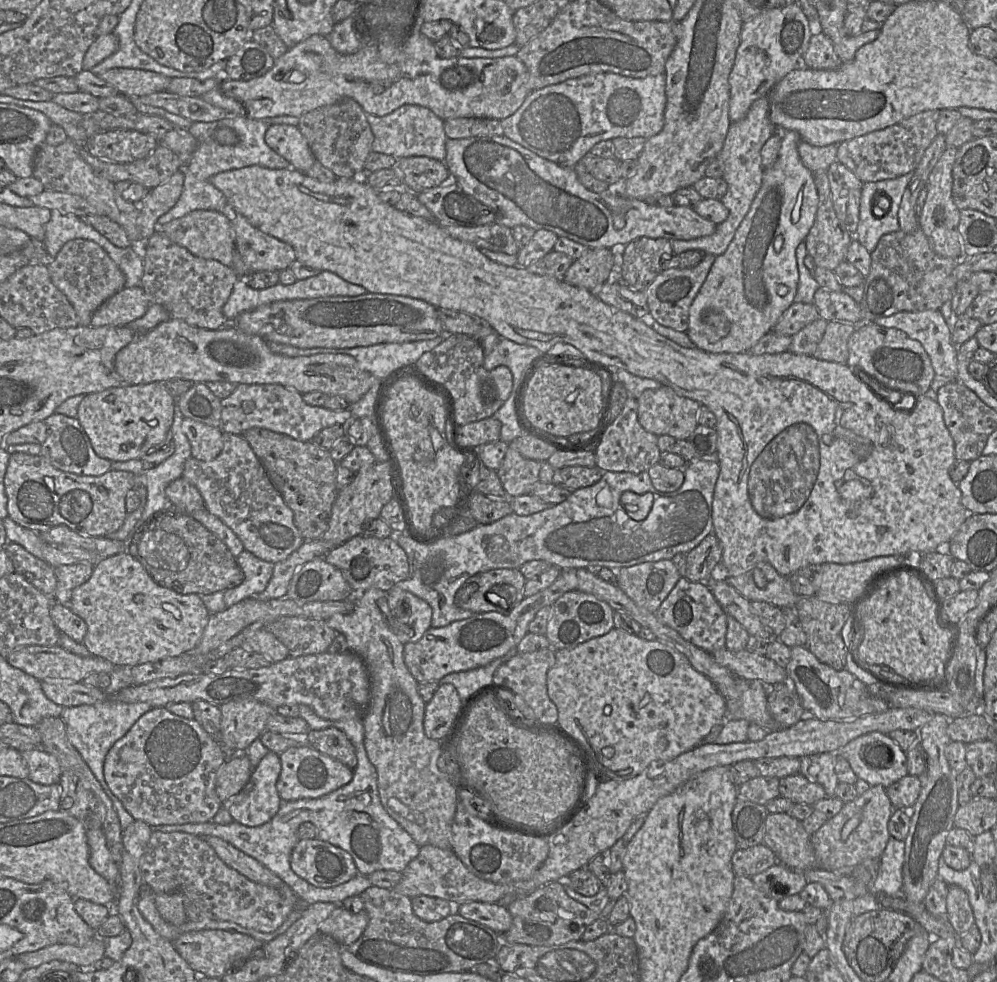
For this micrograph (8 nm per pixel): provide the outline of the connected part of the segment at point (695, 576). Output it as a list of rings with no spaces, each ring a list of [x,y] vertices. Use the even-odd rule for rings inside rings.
[[[712,531],[686,554],[686,569],[683,577],[691,582],[705,582],[715,566],[721,563],[721,558],[721,544]]]

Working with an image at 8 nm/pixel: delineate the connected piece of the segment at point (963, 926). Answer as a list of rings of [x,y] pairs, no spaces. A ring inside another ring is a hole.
[[[948,886],[947,919],[956,936],[961,936],[975,925],[974,914],[967,893],[959,886]]]

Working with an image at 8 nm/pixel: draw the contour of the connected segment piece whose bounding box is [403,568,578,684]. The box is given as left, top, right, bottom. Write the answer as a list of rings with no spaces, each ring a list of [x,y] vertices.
[[[561,569],[560,575],[547,588],[538,593],[524,598],[508,614],[498,612],[477,613],[472,617],[454,621],[444,627],[430,627],[417,642],[408,642],[404,645],[404,662],[415,680],[420,683],[439,681],[444,676],[454,673],[467,671],[488,665],[496,658],[505,655],[512,647],[518,645],[521,639],[528,633],[528,625],[535,617],[536,613],[545,606],[552,606],[556,600],[564,593],[577,588],[576,569]]]

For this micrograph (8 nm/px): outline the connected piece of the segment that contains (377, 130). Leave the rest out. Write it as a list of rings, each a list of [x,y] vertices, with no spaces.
[[[403,105],[386,116],[366,113],[366,119],[374,135],[372,151],[391,155],[396,159],[422,156],[444,162],[447,136],[444,120],[430,109],[419,105]]]

